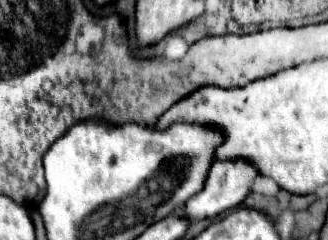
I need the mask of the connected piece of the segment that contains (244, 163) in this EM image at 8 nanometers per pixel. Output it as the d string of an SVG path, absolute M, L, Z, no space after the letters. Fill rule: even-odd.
M236 158L236 160L218 160L214 162L214 166L210 168L208 172L208 178L206 178L206 186L204 190L200 192L200 196L194 196L186 202L186 210L184 210L184 216L188 220L194 220L194 218L214 218L218 214L222 214L224 210L230 210L230 208L236 208L248 194L250 194L250 188L254 184L254 180L260 176L258 168L250 162L250 160L244 160L244 158Z

